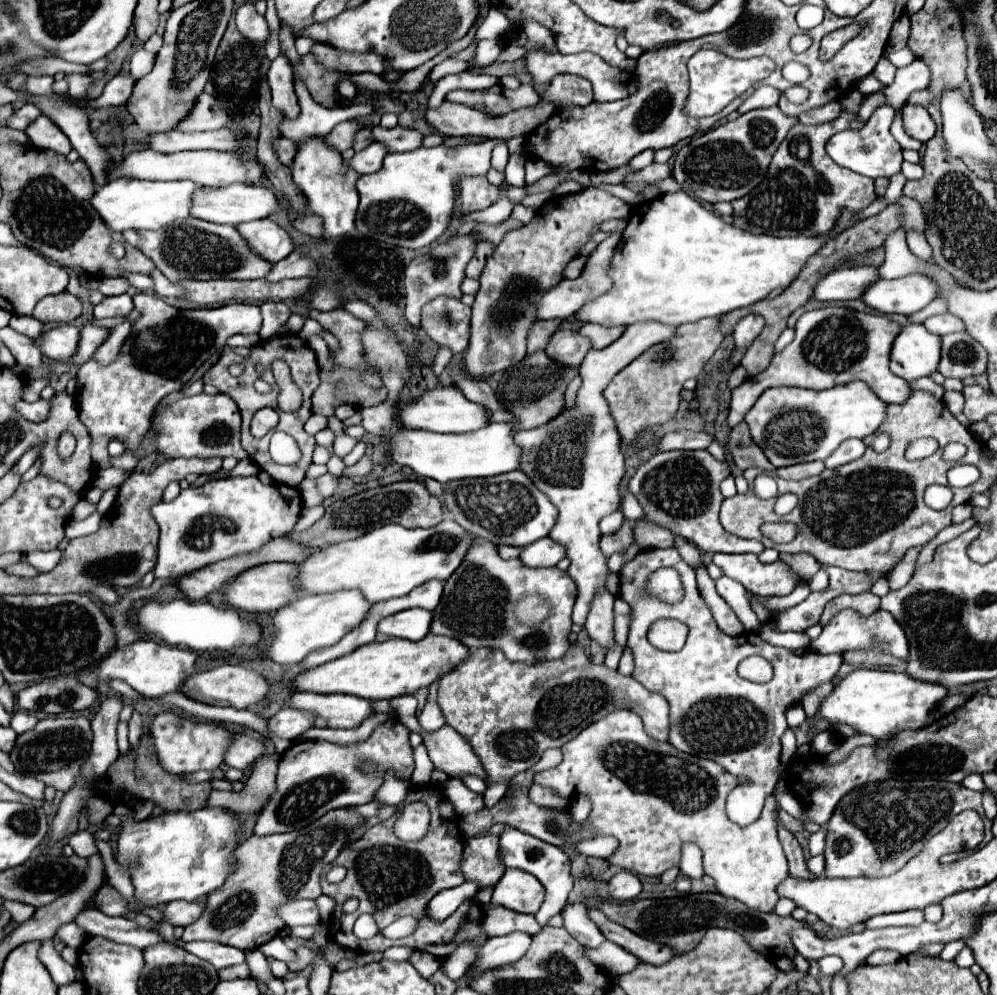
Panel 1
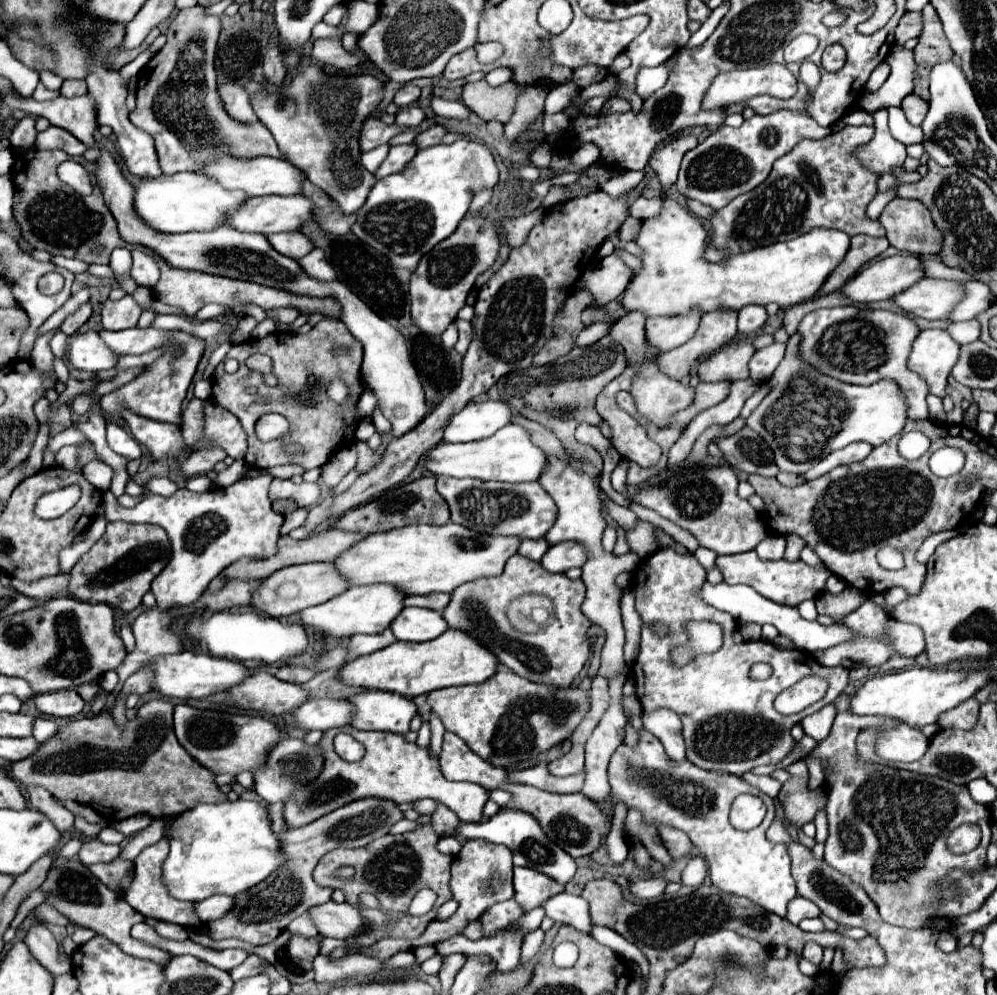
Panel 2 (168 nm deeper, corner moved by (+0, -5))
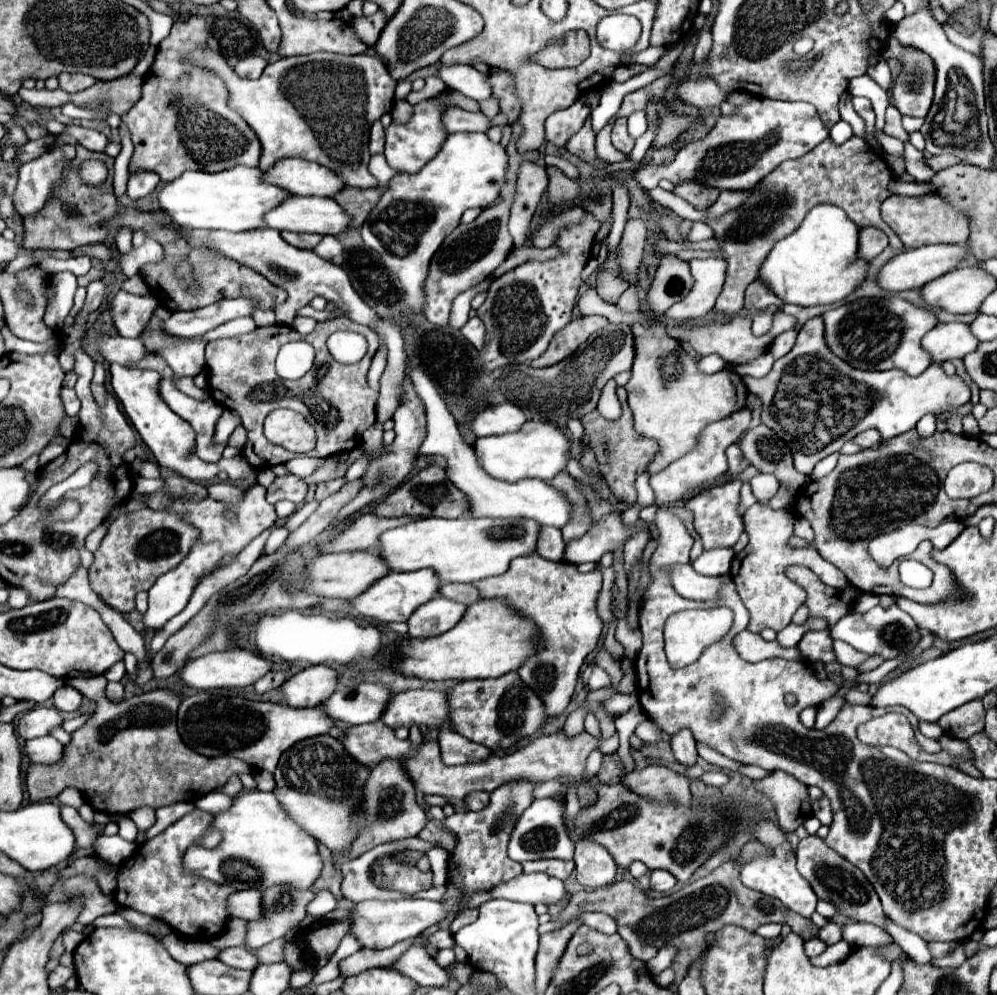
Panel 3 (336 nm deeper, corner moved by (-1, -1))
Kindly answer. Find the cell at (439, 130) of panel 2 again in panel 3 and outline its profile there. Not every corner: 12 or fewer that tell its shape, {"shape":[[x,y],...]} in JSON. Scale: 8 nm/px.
{"shape":[[452,107],[444,113],[448,133],[488,131],[490,119]]}

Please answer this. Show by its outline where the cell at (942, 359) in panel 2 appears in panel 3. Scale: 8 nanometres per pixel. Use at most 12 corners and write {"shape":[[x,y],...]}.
{"shape":[[940,323],[922,339],[936,363],[962,359],[980,341],[968,323]]}

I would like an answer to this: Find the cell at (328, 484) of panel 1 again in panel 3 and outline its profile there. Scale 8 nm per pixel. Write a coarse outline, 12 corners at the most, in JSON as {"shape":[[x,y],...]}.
{"shape":[[296,475],[276,477],[268,503],[288,499],[300,505],[308,485]]}

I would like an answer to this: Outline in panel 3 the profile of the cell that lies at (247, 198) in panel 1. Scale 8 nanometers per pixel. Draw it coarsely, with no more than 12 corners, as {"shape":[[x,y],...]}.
{"shape":[[288,197],[266,225],[340,235],[352,217],[328,197]]}

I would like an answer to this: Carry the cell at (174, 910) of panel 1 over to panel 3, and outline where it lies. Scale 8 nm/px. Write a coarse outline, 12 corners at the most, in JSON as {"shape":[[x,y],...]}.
{"shape":[[236,891],[228,897],[228,911],[246,921],[262,919],[262,893]]}

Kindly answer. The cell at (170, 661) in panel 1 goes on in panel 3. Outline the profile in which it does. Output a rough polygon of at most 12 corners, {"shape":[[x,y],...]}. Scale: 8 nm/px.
{"shape":[[250,649],[190,659],[180,679],[194,689],[248,687],[272,669]]}

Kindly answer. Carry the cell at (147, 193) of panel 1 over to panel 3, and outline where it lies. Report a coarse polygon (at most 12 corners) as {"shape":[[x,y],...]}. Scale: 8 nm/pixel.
{"shape":[[254,167],[188,171],[160,207],[186,229],[252,231],[290,191]]}

